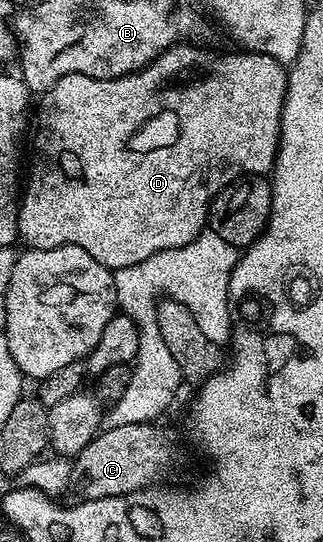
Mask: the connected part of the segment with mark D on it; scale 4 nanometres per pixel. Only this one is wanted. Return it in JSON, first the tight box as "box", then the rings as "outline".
{"box":[16,43,288,271],"outline":[[[181,43],[172,46],[166,50],[162,56],[151,61],[145,69],[140,69],[136,73],[131,73],[125,77],[115,77],[114,79],[94,79],[90,75],[66,75],[62,79],[58,79],[58,83],[54,83],[48,89],[48,92],[39,98],[40,110],[34,113],[34,133],[36,129],[36,154],[32,157],[32,174],[28,177],[28,186],[23,186],[22,196],[19,198],[20,214],[16,217],[16,228],[18,237],[23,244],[30,249],[53,249],[54,247],[62,247],[63,245],[73,245],[74,247],[82,247],[82,251],[86,251],[94,259],[98,259],[98,263],[102,263],[108,269],[115,271],[118,268],[133,266],[134,263],[140,263],[144,259],[148,259],[150,255],[166,251],[168,248],[180,248],[184,244],[190,243],[194,238],[204,232],[208,223],[208,209],[212,205],[212,201],[218,195],[218,191],[222,191],[232,181],[237,181],[240,177],[249,175],[268,175],[272,172],[272,167],[276,163],[276,148],[280,146],[280,116],[284,110],[284,100],[286,100],[286,87],[288,86],[288,69],[281,65],[280,62],[270,59],[270,55],[262,55],[261,53],[253,53],[251,51],[239,51],[240,53],[211,53],[208,49],[195,49],[192,43]]]}

